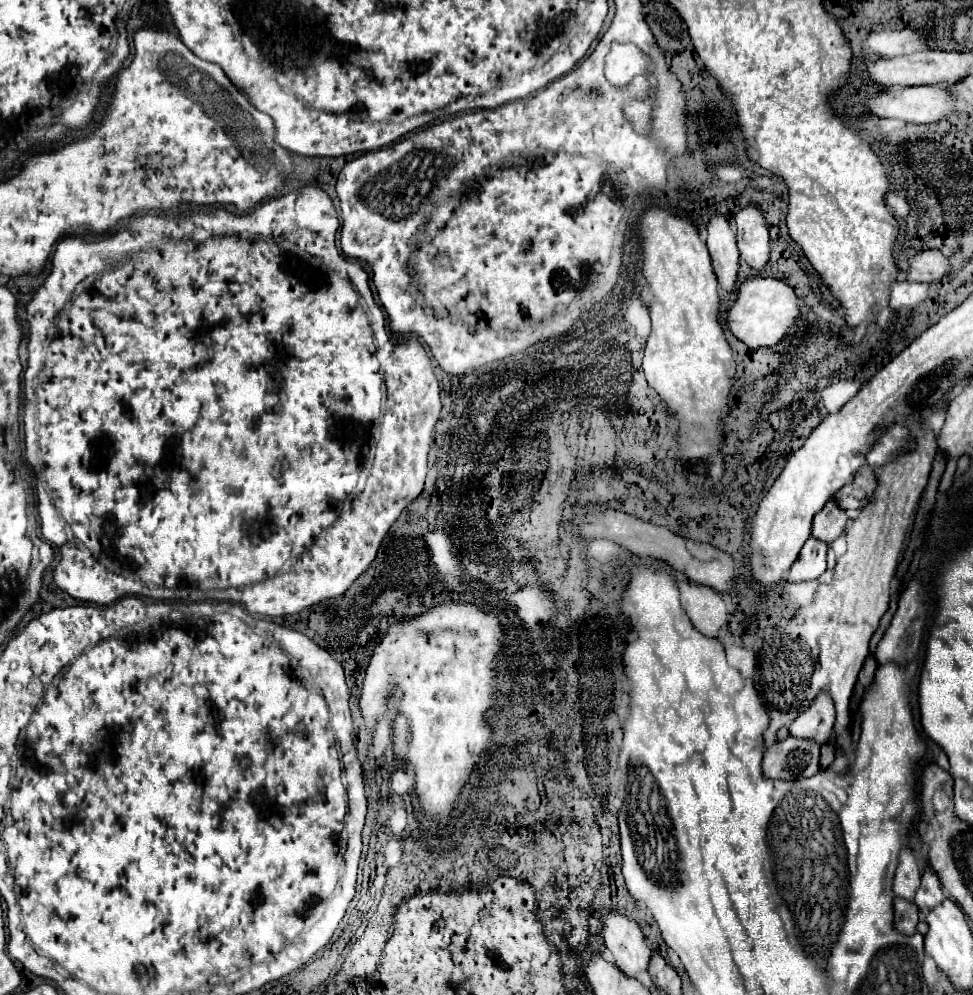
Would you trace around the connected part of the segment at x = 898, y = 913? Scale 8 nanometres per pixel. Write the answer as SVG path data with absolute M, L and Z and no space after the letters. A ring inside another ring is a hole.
M894 900L894 928L904 936L912 936L918 924L918 908L908 900Z

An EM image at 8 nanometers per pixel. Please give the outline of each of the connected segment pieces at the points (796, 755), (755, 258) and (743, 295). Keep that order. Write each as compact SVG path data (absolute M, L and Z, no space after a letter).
M788 736L784 742L776 742L766 748L762 772L772 780L798 780L810 778L820 770L820 746L810 740Z
M748 204L736 216L736 232L738 232L738 250L742 260L746 260L752 268L764 266L768 262L768 228L764 224L764 216L758 206Z
M748 276L734 292L734 302L724 314L726 328L748 348L778 344L792 318L798 318L798 304L792 288L776 278L762 276Z

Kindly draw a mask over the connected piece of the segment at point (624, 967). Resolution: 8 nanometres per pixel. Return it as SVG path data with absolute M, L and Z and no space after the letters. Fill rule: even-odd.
M600 908L598 920L602 926L604 946L610 950L616 966L626 976L636 976L638 972L646 970L652 950L648 948L640 926L628 916L610 908Z

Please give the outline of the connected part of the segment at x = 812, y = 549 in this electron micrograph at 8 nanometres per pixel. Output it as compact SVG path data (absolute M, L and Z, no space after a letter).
M810 538L806 540L804 548L800 550L798 560L792 564L786 580L788 582L808 582L818 580L826 572L826 544L820 544L820 540Z

